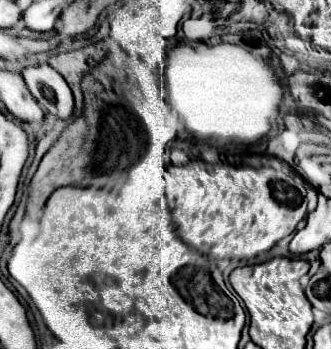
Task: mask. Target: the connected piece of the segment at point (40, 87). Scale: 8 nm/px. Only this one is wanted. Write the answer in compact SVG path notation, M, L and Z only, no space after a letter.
M49 65L27 67L23 69L23 79L31 91L31 95L57 119L69 119L73 115L73 93L67 81L53 71Z

